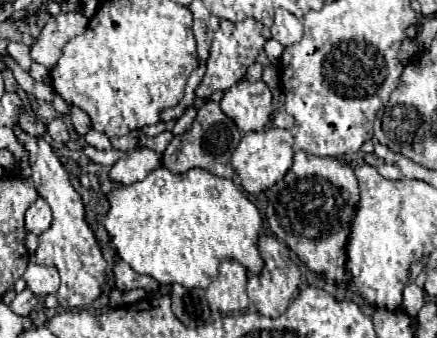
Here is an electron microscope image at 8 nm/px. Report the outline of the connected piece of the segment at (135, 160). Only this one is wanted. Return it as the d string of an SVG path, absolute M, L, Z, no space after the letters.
M135 148L129 150L123 158L119 158L111 170L109 170L109 178L115 184L121 186L129 186L133 182L143 180L151 170L161 166L161 156L149 148Z

